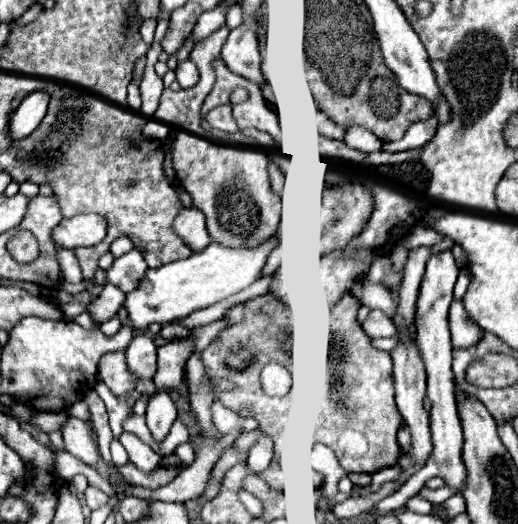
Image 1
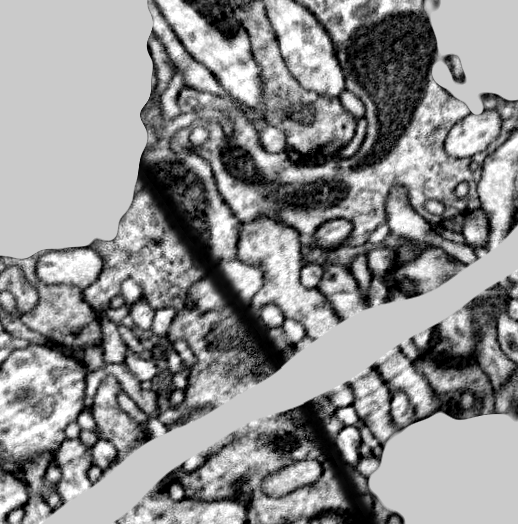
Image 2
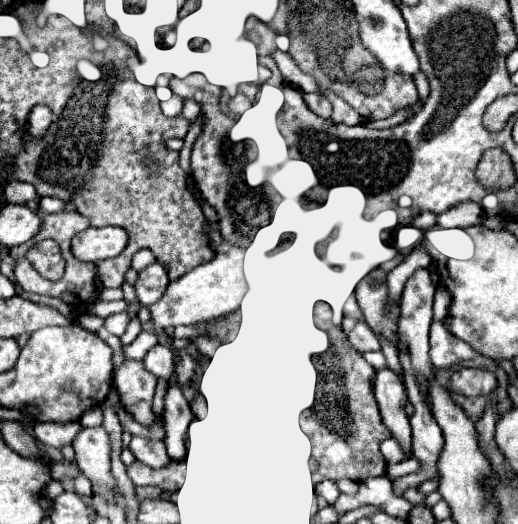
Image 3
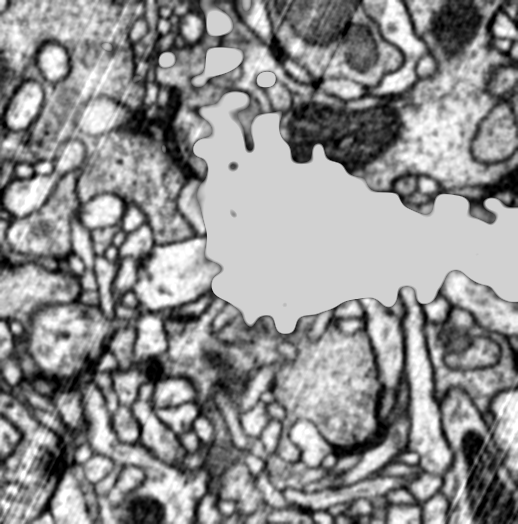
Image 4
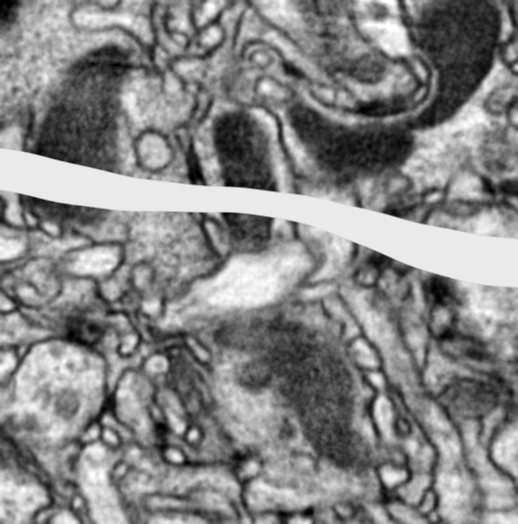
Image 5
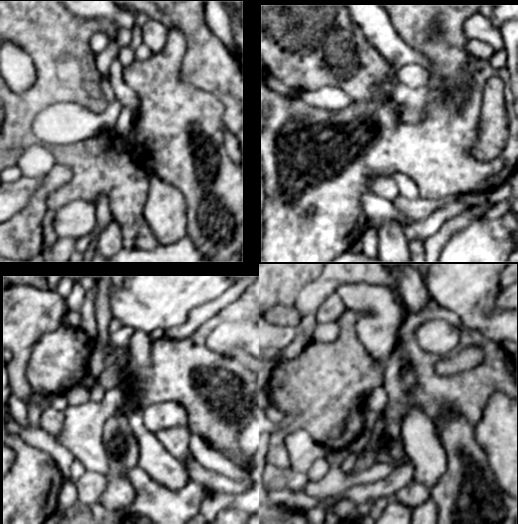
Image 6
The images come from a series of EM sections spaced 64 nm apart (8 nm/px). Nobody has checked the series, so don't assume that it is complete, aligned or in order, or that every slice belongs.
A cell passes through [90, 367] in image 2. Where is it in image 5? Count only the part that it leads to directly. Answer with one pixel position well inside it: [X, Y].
[110, 337]

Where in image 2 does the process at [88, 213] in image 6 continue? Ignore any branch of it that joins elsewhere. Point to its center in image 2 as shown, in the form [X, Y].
[77, 268]

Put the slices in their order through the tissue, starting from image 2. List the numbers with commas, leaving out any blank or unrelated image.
2, 5, 3, 1, 4, 6

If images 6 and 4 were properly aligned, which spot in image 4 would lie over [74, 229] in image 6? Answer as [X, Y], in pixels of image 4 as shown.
[106, 221]

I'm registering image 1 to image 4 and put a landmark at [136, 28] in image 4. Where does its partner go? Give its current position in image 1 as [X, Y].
[135, 72]

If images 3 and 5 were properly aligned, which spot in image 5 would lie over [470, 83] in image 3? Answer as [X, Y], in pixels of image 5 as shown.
[472, 71]

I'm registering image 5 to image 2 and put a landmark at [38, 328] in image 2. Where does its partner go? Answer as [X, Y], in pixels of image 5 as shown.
[57, 321]

